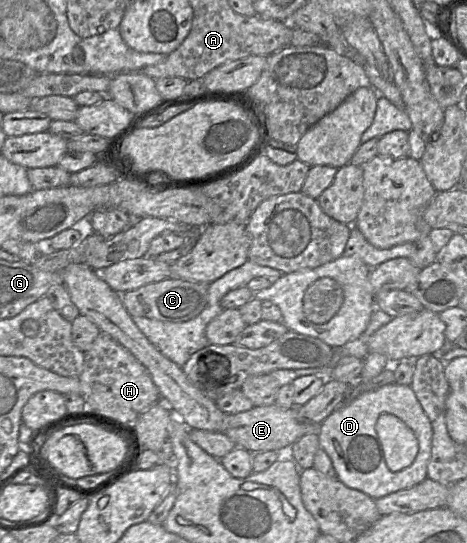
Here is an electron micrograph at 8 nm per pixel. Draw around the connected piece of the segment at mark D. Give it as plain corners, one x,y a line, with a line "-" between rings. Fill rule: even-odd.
391,383
347,400
319,425
318,436
320,447
331,458
337,478
346,486
362,491
373,499
413,487
427,478
433,430
410,385
-
382,413
400,418
413,430
419,441
419,451
414,462
400,471
392,471
387,467
382,444
375,429
377,419

